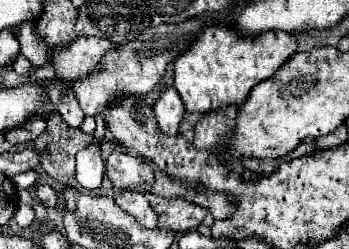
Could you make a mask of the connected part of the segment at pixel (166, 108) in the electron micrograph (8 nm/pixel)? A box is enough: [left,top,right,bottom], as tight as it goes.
[155,87,185,135]

